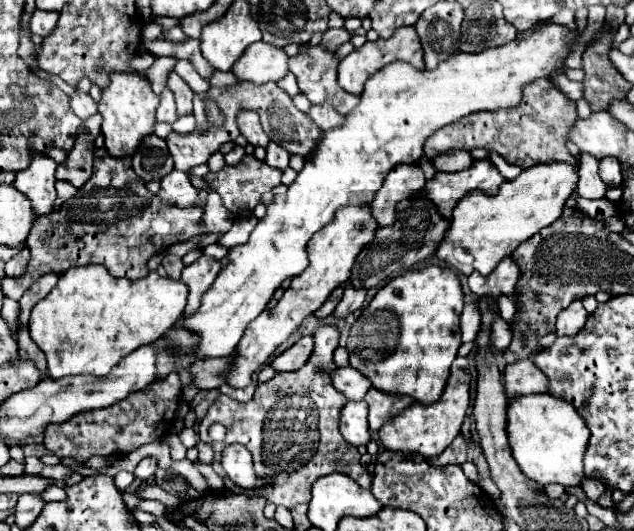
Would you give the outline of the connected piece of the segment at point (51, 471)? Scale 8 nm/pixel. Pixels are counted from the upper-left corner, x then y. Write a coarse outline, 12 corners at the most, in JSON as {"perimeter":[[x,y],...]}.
{"perimeter":[[46,465],[39,475],[52,480],[65,480],[70,467]]}

